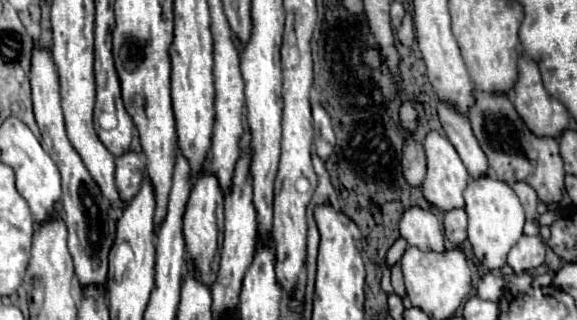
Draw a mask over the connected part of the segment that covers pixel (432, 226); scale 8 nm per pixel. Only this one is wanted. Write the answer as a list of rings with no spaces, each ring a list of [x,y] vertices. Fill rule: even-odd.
[[[417,205],[403,211],[399,221],[399,233],[413,247],[433,249],[433,251],[445,249],[441,221],[431,211],[425,211]]]

